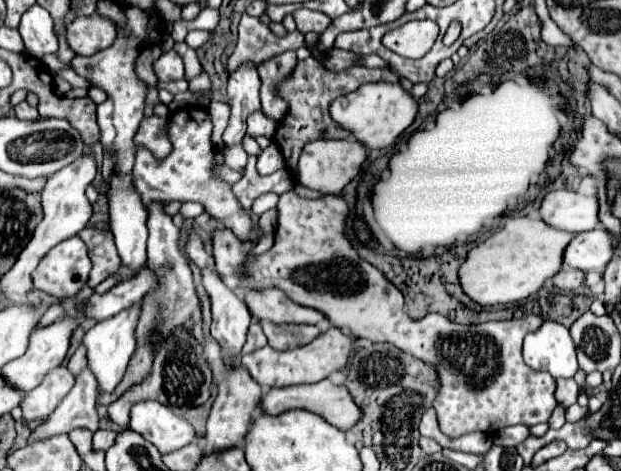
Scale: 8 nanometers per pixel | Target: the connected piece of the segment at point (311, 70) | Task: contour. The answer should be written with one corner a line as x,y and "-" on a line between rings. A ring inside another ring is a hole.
312,56
306,60
300,60
296,64
296,70
292,72
292,76
278,90
278,94
282,94
282,98
286,98
290,102
290,110
280,120
278,130
274,134
274,138
280,146
280,152
284,154
288,170
290,172
296,170
294,166
298,162
298,156
300,156
304,144
318,140
318,138
332,138
332,140
350,138
350,132
342,130
328,114
328,106
336,96
354,92
356,88
360,88
366,82
396,82
396,80
398,80
398,76
388,68
358,68
358,66
354,66
344,72
330,72
322,64
318,64

